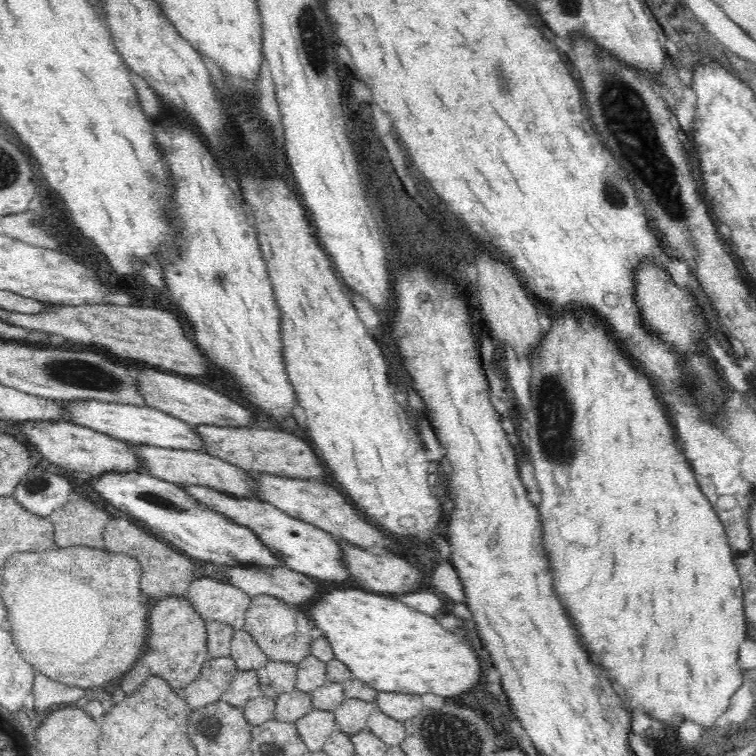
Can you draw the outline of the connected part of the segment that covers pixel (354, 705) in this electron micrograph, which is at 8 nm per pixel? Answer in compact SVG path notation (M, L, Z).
M345 698L333 713L339 730L347 735L353 735L367 730L367 720L375 708L374 702Z

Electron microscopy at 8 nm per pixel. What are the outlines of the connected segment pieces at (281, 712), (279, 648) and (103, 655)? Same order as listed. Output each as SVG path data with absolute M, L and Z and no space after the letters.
M294 689L292 692L284 692L275 698L273 718L282 722L294 723L314 709L312 695L309 692Z
M262 594L260 596L252 597L248 610L246 611L246 620L243 629L254 637L254 641L256 641L256 644L261 648L270 661L286 661L297 665L311 652L310 646L313 641L310 632L312 632L314 625L315 624L303 607L289 605L282 602L279 598Z
M87 546L48 549L46 552L12 554L2 574L2 598L12 626L14 646L22 658L56 682L92 689L106 684L142 656L146 649L148 608L140 602L141 566L127 554L104 552Z

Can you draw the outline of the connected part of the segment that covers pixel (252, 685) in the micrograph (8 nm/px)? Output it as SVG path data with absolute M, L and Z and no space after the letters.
M256 669L237 670L230 681L229 687L226 689L226 692L221 694L219 700L242 708L243 704L258 696L263 696L263 694Z

